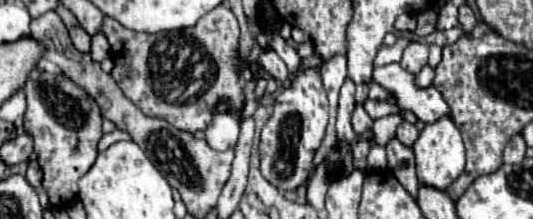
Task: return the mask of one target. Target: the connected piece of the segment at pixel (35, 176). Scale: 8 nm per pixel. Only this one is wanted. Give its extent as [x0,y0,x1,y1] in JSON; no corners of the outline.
[25,160,43,188]

